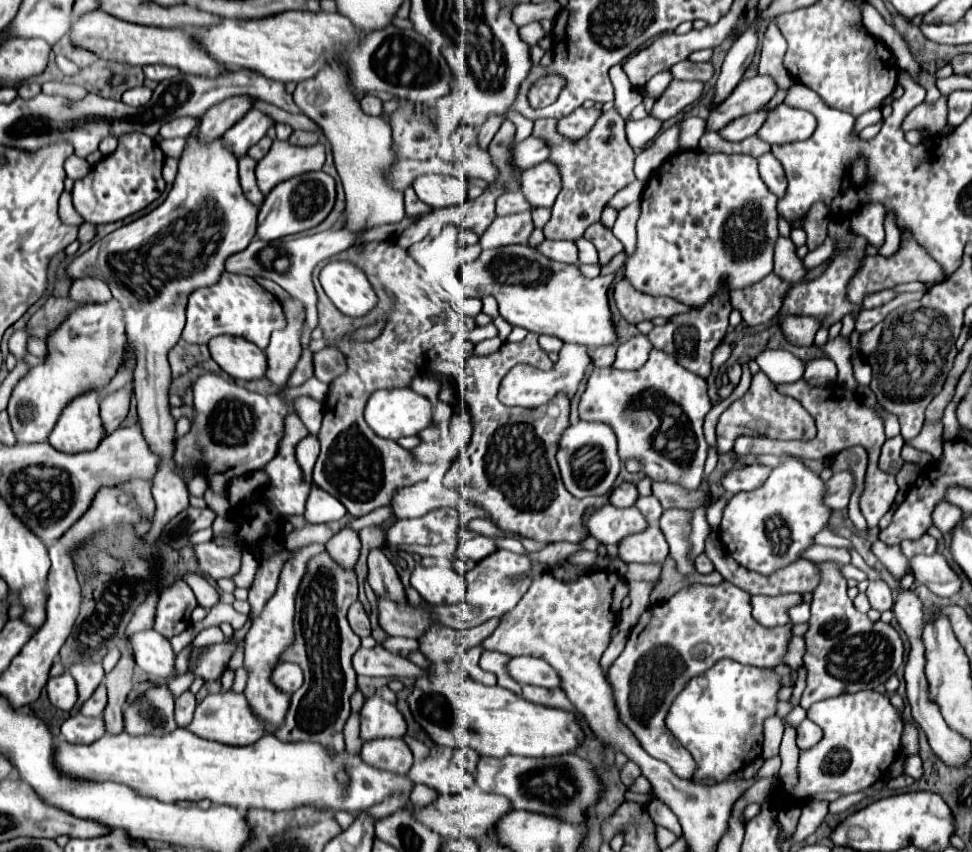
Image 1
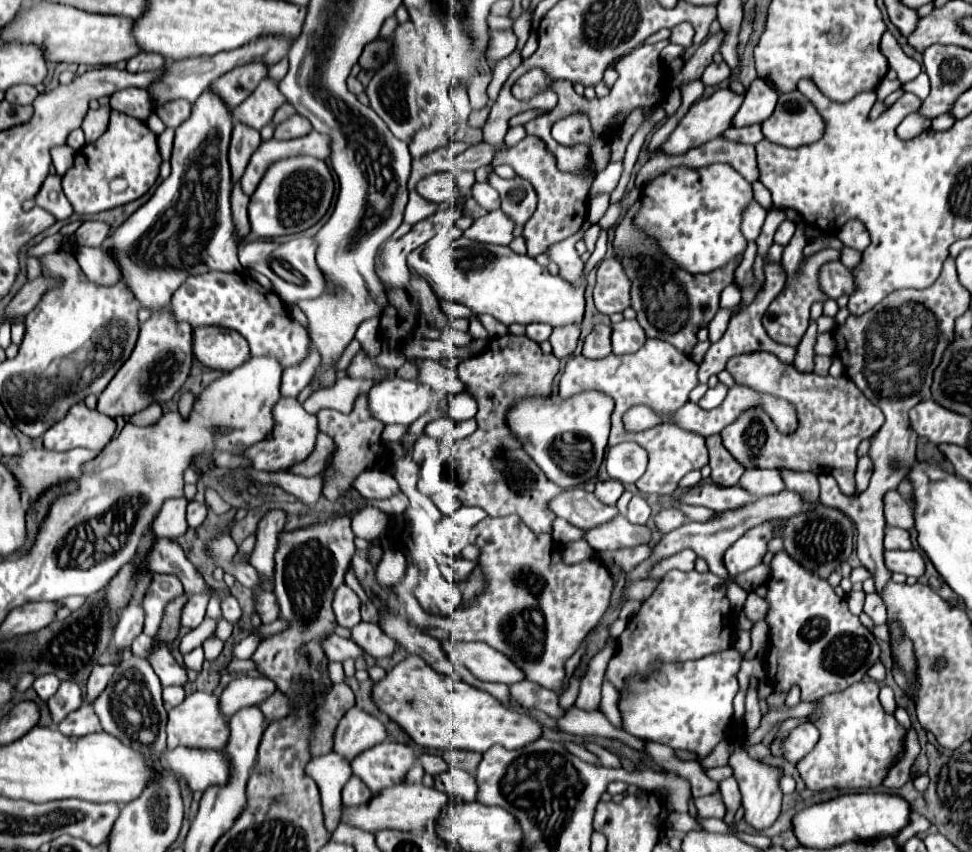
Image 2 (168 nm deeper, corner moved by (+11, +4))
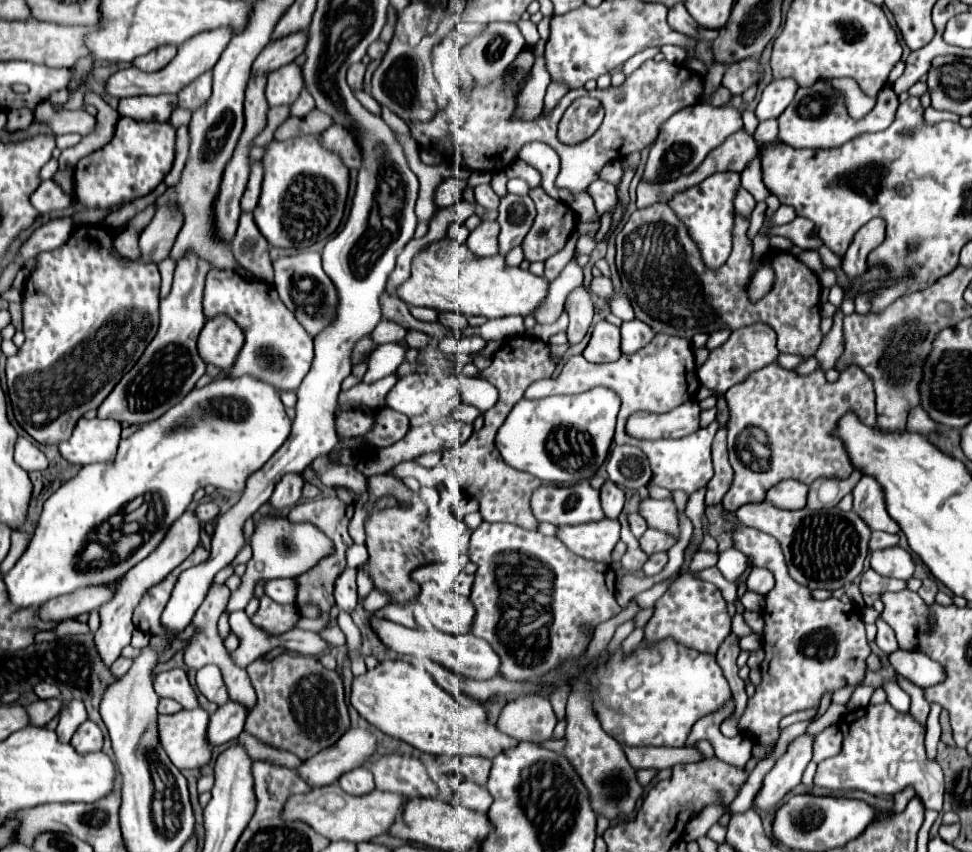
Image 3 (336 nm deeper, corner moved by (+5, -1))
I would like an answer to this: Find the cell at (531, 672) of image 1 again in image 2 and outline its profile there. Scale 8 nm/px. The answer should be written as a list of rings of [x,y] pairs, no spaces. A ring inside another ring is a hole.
[[[452,638],[442,646],[446,648],[446,652],[454,650],[460,662],[480,680],[504,682],[510,686],[526,678],[526,674],[506,654],[500,654],[484,642],[456,642]]]

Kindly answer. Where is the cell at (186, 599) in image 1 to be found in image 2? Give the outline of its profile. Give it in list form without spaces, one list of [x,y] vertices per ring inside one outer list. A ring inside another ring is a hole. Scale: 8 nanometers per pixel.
[[[156,574],[156,578],[152,578],[152,586],[148,588],[148,594],[144,598],[144,612],[146,612],[144,634],[148,636],[158,634],[168,602],[176,600],[178,596],[182,596],[182,584],[176,576]]]

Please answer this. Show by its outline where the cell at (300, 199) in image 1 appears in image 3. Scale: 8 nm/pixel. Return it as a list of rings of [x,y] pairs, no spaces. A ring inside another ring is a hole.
[[[298,135],[296,139],[270,141],[266,145],[266,153],[262,157],[262,167],[264,167],[262,193],[252,215],[260,233],[266,237],[266,241],[272,247],[284,247],[284,249],[310,247],[334,235],[334,231],[342,221],[348,199],[348,187],[350,187],[350,171],[346,165],[342,165],[342,159],[334,151],[324,149],[320,141],[322,135]]]

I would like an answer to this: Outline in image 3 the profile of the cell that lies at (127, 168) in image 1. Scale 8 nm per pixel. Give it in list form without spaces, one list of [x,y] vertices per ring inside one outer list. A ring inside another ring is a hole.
[[[120,117],[114,139],[102,149],[86,155],[74,169],[76,199],[88,207],[112,207],[144,197],[166,177],[174,163],[176,129],[170,121],[134,121]]]

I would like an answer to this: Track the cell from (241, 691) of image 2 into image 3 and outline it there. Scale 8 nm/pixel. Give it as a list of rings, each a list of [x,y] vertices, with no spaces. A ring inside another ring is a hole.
[[[228,701],[226,705],[218,707],[214,715],[210,715],[210,725],[206,729],[206,741],[212,747],[218,747],[232,739],[238,739],[238,735],[244,729],[244,721],[246,721],[246,711],[242,711],[238,703]]]

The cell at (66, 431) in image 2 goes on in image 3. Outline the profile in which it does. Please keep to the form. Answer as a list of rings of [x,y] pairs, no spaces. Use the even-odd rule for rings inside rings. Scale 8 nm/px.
[[[80,419],[74,427],[74,433],[68,441],[60,443],[60,453],[68,463],[110,463],[116,455],[120,443],[120,423],[114,419]]]

